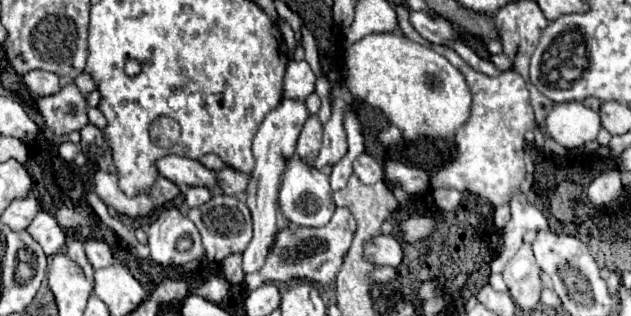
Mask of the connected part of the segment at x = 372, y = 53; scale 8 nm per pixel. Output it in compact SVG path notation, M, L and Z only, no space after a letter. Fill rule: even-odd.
M400 32L370 34L348 46L344 58L344 80L348 90L356 98L360 98L370 106L380 108L386 114L386 118L404 132L406 140L416 140L420 134L434 138L448 138L454 134L456 128L460 128L468 120L470 90L464 82L464 76L444 56L440 56L432 48L408 40Z

